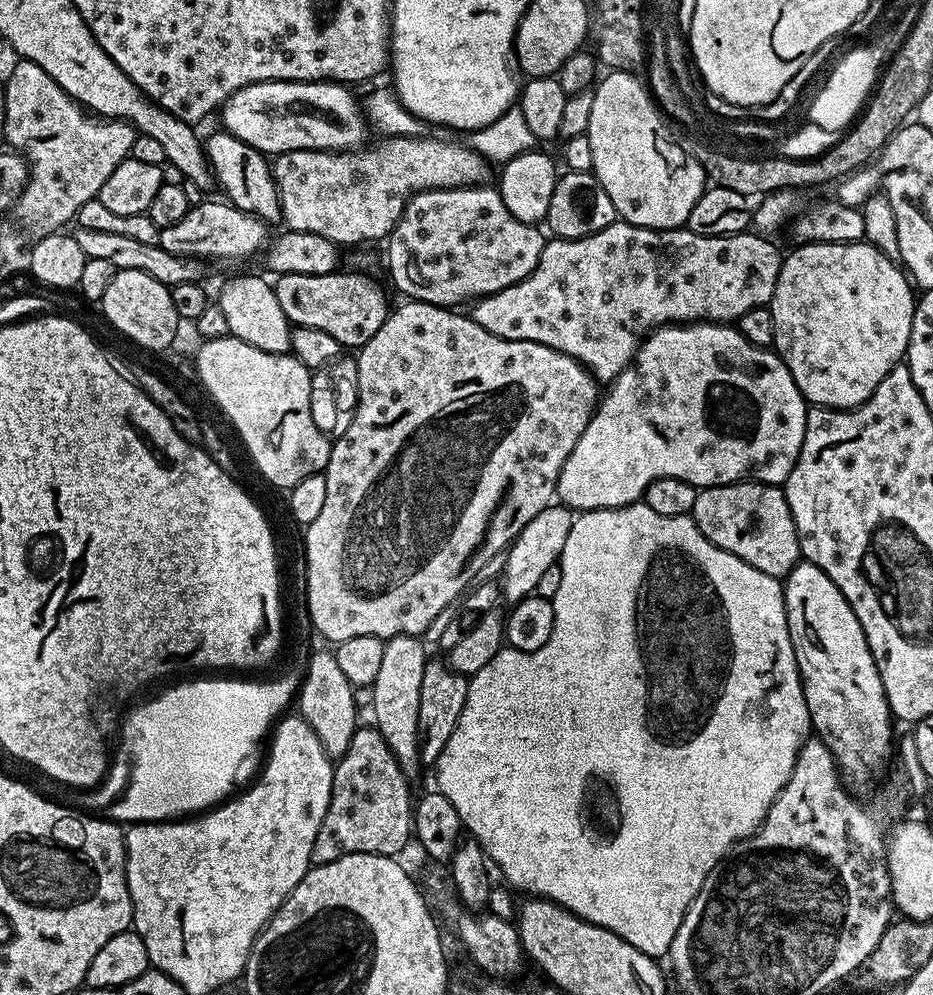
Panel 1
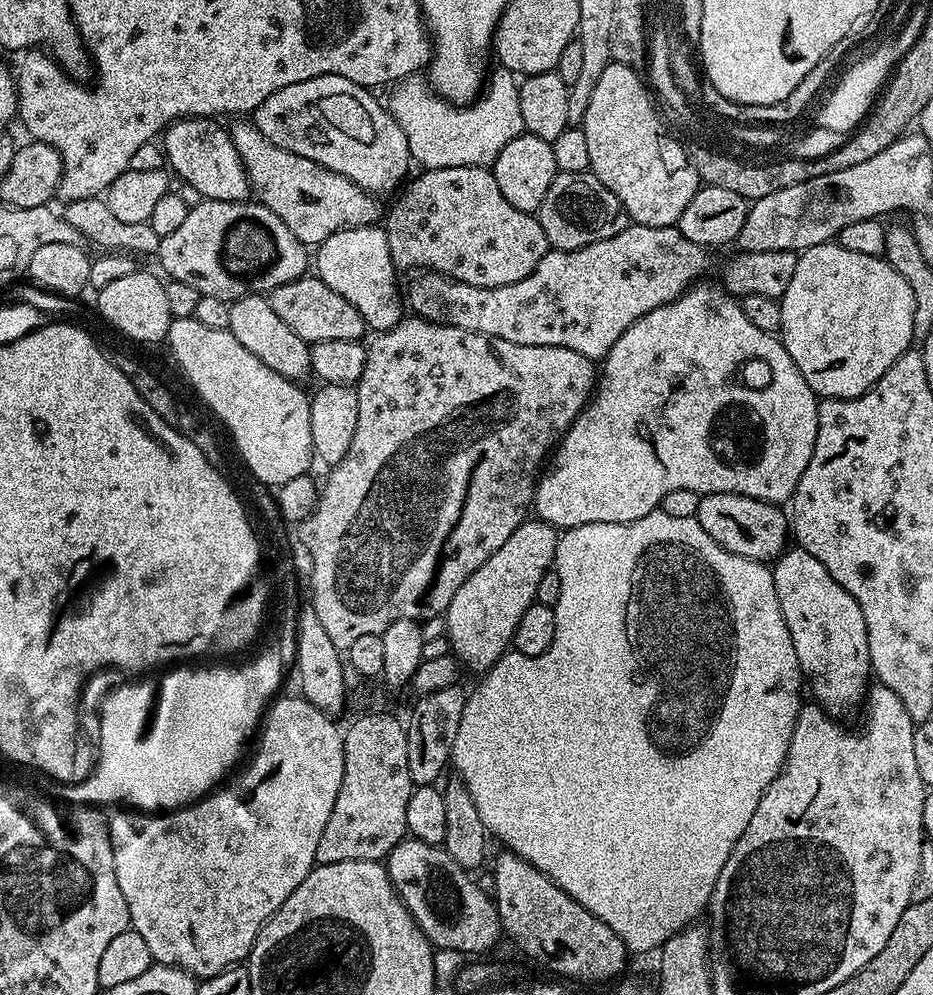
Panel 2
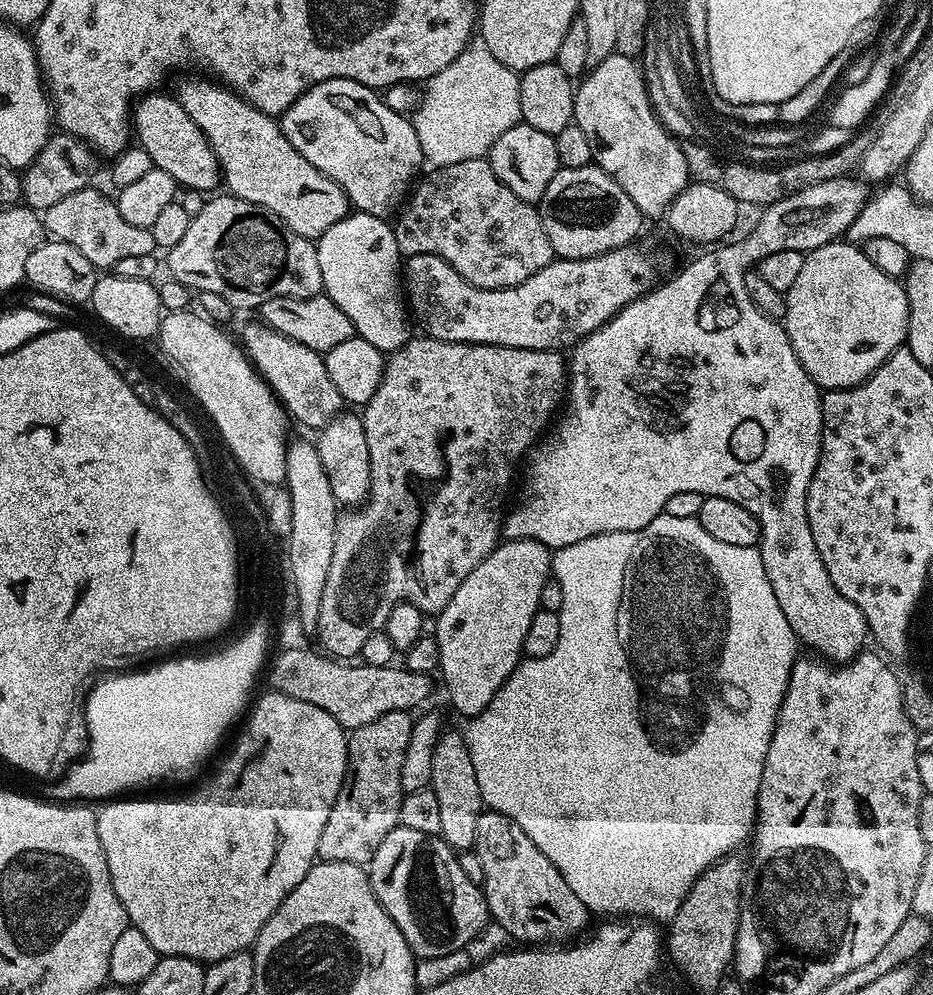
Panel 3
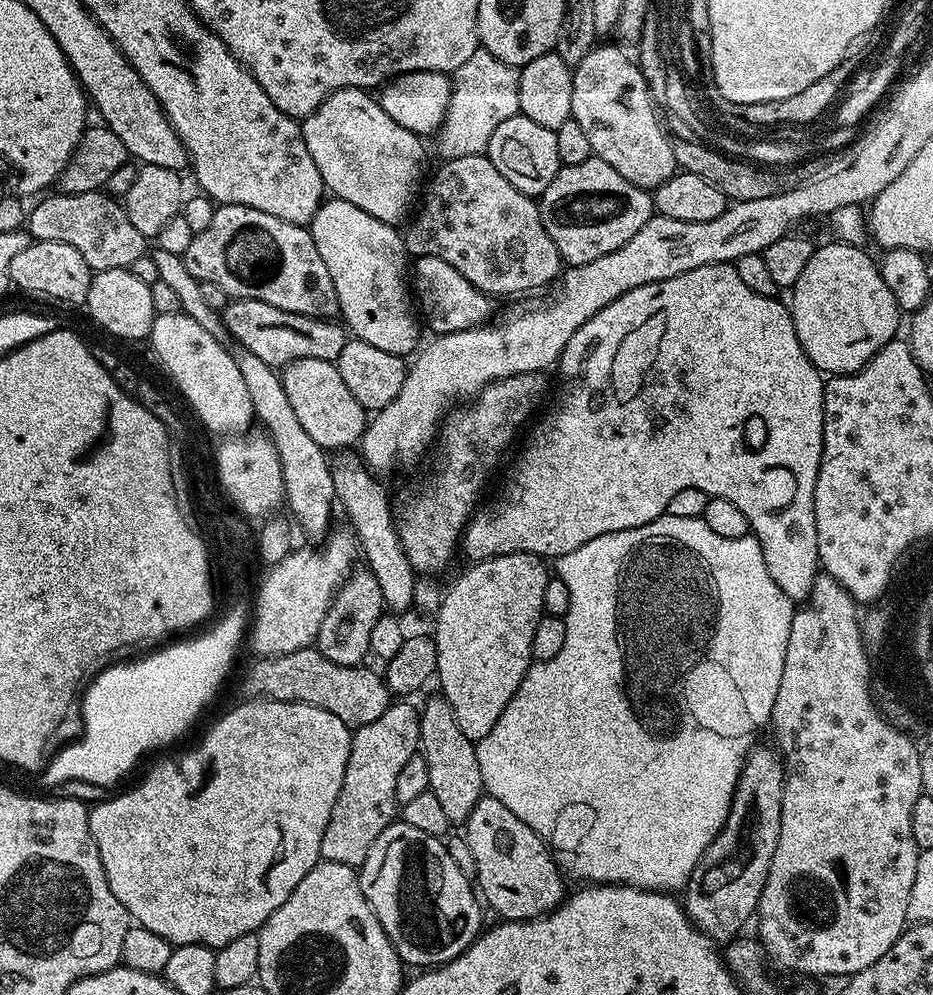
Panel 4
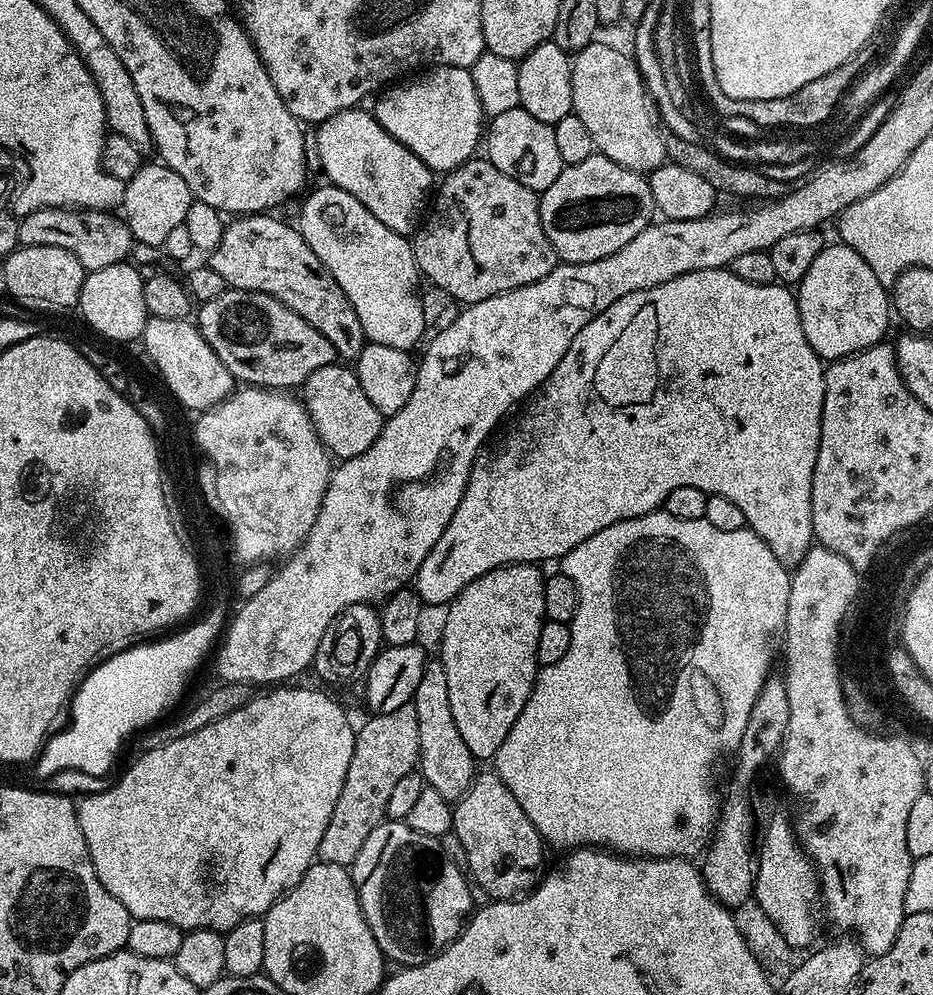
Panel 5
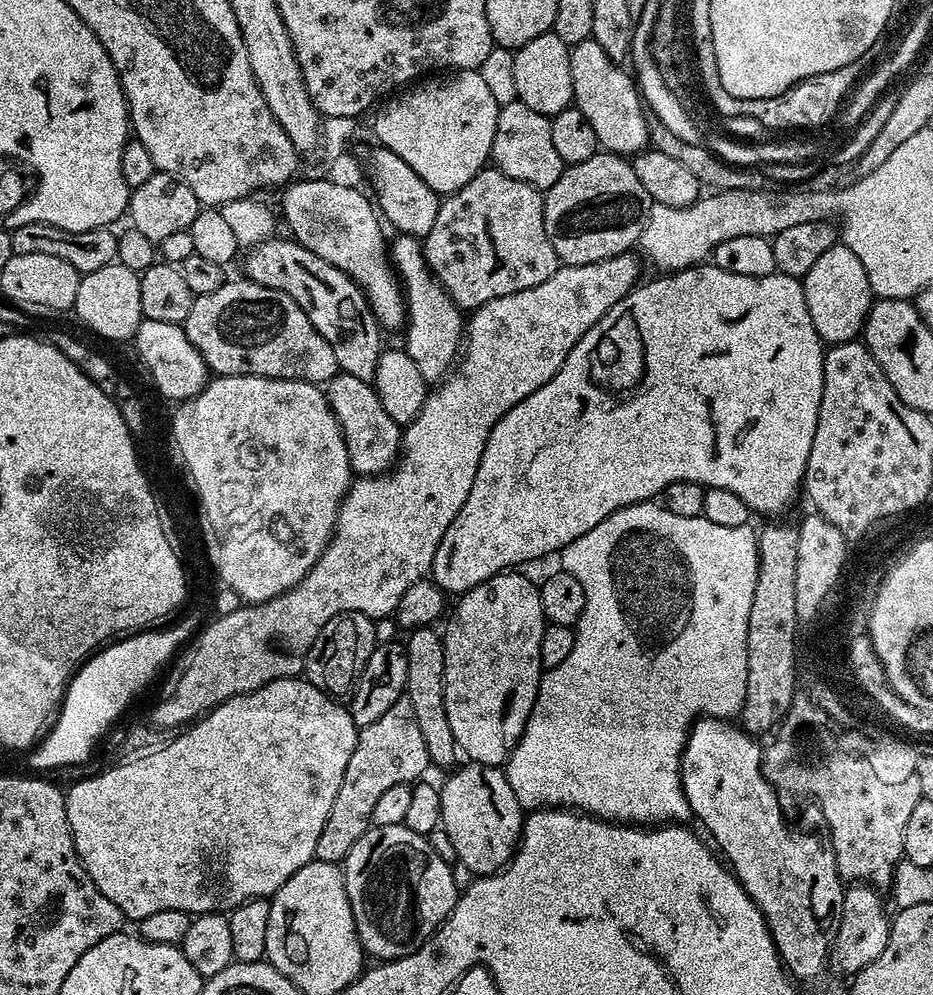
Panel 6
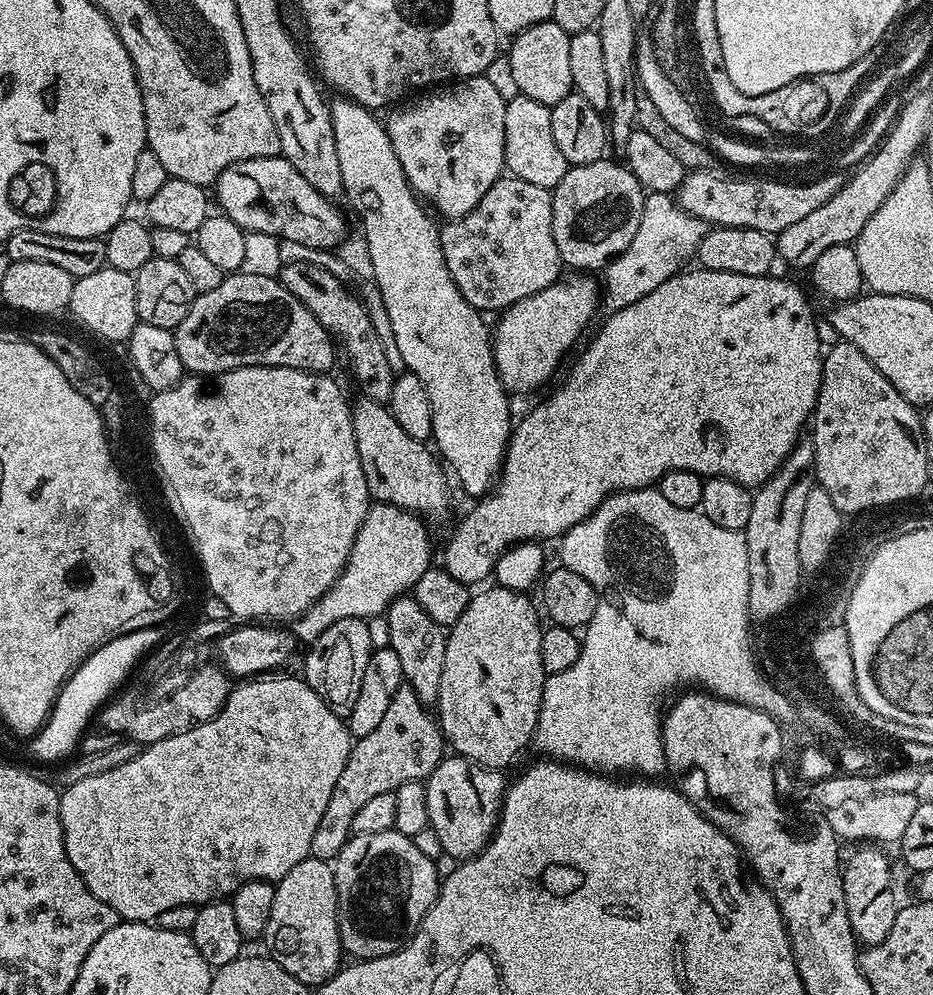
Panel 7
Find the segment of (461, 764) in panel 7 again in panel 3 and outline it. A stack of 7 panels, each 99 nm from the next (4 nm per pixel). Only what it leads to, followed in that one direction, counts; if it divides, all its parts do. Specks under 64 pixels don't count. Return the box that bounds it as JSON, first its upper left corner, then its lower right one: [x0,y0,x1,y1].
[474,810,590,946]

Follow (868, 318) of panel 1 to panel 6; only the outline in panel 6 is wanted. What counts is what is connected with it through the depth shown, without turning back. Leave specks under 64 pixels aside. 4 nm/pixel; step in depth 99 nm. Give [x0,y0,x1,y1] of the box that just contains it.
[802,242,874,345]

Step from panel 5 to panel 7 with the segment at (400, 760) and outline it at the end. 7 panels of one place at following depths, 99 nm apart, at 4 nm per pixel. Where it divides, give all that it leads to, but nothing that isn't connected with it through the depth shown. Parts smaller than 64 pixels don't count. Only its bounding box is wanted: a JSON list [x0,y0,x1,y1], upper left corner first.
[310,686,446,861]

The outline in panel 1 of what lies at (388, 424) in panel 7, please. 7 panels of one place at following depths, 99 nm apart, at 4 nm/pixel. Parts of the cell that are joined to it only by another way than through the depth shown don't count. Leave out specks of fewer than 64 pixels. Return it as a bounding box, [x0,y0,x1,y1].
[218,276,293,353]

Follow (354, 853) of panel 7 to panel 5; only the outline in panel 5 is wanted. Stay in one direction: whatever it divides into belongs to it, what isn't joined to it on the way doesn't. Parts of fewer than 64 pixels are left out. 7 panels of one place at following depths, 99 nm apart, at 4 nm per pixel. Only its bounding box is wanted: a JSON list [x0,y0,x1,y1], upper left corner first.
[350,819,474,966]

